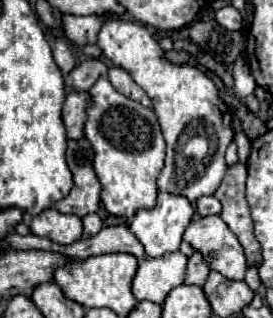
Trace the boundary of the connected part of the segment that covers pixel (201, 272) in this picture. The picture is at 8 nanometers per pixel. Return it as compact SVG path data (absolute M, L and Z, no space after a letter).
M193 253L189 257L189 263L187 263L187 275L185 275L185 283L187 285L203 285L205 279L209 275L209 267L207 263L203 261L203 257L199 253Z

